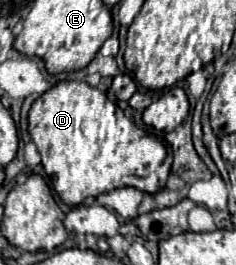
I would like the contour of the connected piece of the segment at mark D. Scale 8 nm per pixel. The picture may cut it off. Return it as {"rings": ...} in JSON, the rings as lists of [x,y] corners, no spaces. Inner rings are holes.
{"rings":[[[63,80],[41,94],[29,110],[29,134],[59,198],[77,206],[87,196],[133,186],[155,194],[169,178],[169,150],[163,140],[135,126],[105,92],[81,80]]]}

